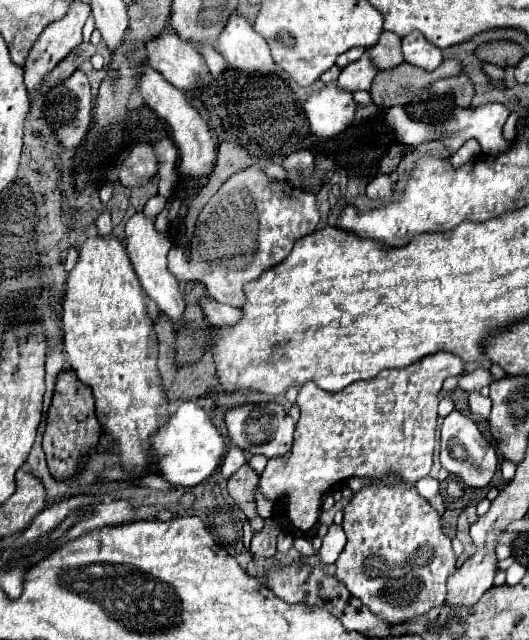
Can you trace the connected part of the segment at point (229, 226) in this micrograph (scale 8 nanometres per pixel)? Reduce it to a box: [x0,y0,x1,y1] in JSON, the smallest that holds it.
[167,165,319,307]

